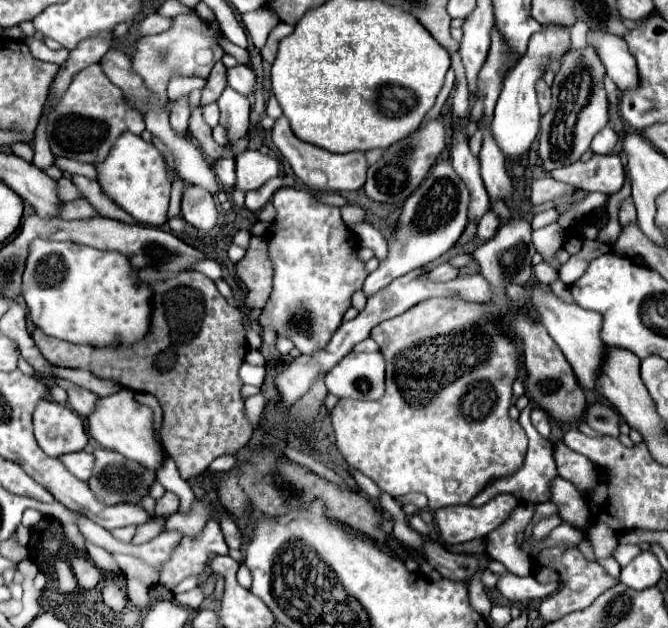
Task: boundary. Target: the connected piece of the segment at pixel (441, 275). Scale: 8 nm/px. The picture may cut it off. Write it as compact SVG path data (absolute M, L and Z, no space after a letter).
M440 263L432 271L428 271L428 279L432 279L432 281L450 281L456 275L458 275L458 269L452 267L452 265L448 265L448 263Z

